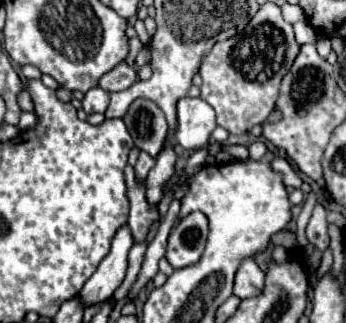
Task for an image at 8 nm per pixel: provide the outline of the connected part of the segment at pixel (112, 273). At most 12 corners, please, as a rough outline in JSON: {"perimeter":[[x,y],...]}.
{"perimeter":[[121,227],[109,255],[87,279],[79,297],[91,307],[105,301],[125,279],[133,245]]}

